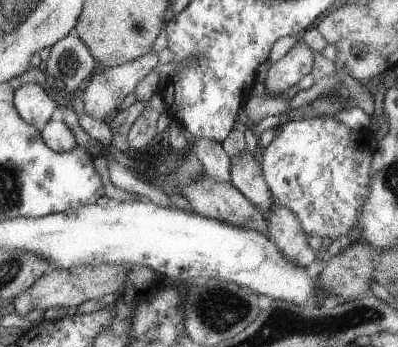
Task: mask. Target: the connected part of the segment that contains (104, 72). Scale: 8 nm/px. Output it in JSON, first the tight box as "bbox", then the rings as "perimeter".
{"bbox":[79,50,160,125],"perimeter":[[[151,50],[147,55],[115,66],[112,68],[102,67],[99,71],[93,75],[93,79],[90,79],[89,86],[79,96],[84,103],[84,114],[91,115],[99,121],[105,121],[108,125],[115,117],[116,113],[123,103],[123,99],[133,92],[137,87],[137,84],[151,71],[160,64],[159,53]]]}

